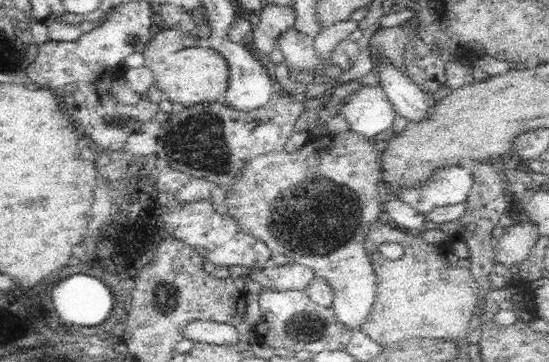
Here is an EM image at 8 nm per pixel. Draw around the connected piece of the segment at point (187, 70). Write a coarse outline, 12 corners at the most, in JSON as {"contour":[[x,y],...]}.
{"contour":[[162,29],[144,45],[166,100],[224,97],[226,59],[195,32]]}

